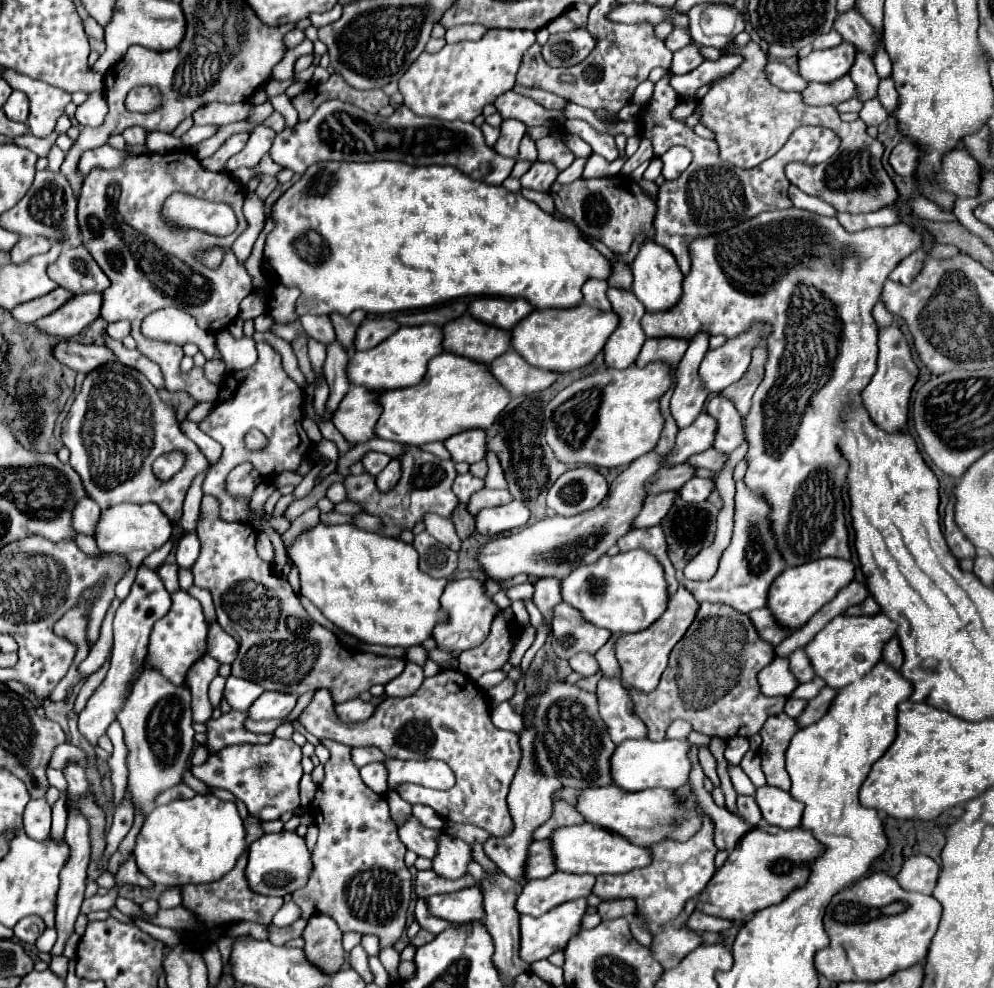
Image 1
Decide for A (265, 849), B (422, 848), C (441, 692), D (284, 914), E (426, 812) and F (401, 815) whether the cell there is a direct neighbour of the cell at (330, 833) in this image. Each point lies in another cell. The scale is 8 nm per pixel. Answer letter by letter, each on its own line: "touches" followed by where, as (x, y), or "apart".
A: touches (310, 873)
B: touches (400, 839)
C: touches (337, 741)
D: touches (298, 907)
E: apart
F: touches (389, 812)

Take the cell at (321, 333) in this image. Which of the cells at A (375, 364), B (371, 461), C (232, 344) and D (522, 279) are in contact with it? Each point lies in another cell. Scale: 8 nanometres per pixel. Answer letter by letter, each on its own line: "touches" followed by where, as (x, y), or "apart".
A: apart
B: apart
C: apart
D: touches (314, 314)

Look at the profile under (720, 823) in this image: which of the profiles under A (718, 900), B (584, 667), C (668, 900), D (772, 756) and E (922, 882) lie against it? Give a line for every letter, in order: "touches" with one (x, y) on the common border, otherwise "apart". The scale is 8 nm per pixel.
A: touches (739, 840)
B: apart
C: touches (712, 829)
D: apart
E: apart

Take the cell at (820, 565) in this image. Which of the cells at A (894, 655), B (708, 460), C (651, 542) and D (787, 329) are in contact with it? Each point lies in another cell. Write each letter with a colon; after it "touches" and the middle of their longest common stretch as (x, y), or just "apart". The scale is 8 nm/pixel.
A: apart
B: apart
C: apart
D: touches (819, 558)

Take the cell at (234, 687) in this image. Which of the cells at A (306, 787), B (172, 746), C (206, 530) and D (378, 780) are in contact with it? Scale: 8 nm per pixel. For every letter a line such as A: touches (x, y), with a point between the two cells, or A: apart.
A: apart
B: apart
C: touches (249, 680)
D: apart

